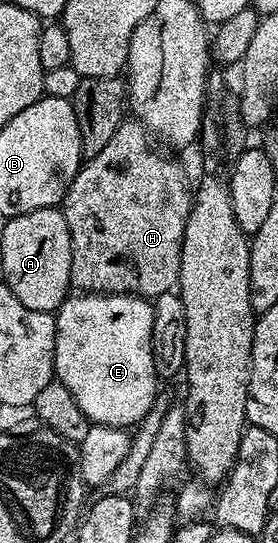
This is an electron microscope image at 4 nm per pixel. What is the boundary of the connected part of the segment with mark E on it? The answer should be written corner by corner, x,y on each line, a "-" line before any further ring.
76,292
68,296
63,306
54,314
55,318
55,377
65,387
69,387
69,395
77,401
77,407
81,409
92,425
108,425
114,429
130,430
142,420
143,416
153,407
157,394
157,378
153,367
153,351
151,350
151,335
154,304
146,297
136,297
130,293
84,293

